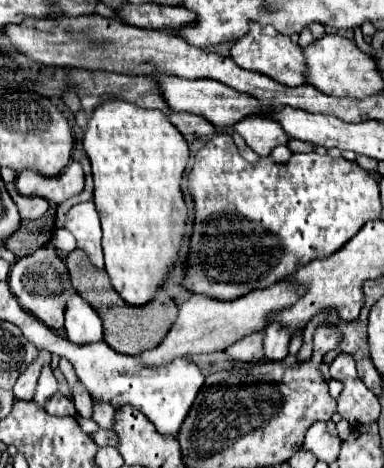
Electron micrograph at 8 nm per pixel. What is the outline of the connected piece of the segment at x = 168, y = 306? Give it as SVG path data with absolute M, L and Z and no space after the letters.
M75 249L67 255L67 267L69 267L69 275L77 295L81 295L89 305L97 309L105 329L105 343L113 347L117 353L135 355L135 353L147 351L149 347L157 345L161 341L161 335L165 335L165 331L169 331L169 327L173 325L173 319L177 317L179 307L173 303L173 299L167 295L163 287L157 289L155 297L149 303L135 307L125 303L117 295L117 291L109 283L107 273L103 269L97 269L81 249Z

